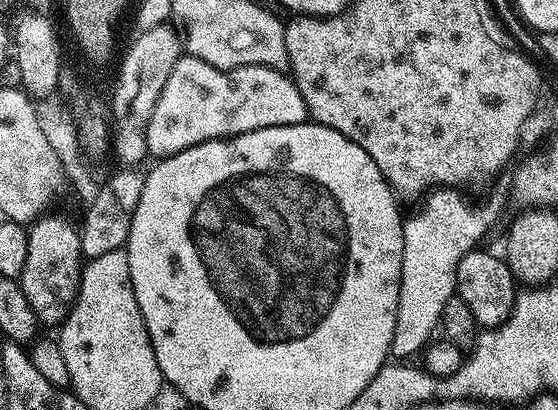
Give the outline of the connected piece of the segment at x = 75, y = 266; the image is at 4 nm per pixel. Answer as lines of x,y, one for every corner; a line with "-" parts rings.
47,213
28,230
28,261
20,279
24,296
43,327
57,327
69,316
82,280
84,259
80,248
79,227
66,218

